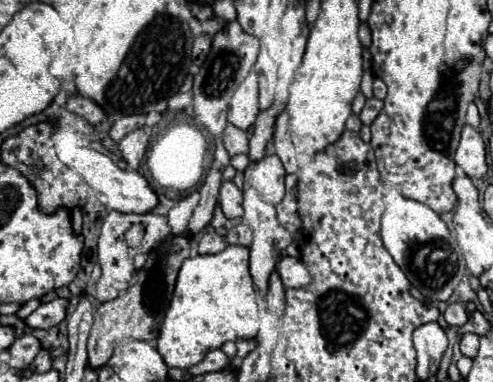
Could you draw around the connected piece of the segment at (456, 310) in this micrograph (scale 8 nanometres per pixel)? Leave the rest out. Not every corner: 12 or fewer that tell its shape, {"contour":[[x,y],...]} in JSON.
{"contour":[[460,301],[444,311],[448,325],[456,327],[468,321],[466,307]]}

